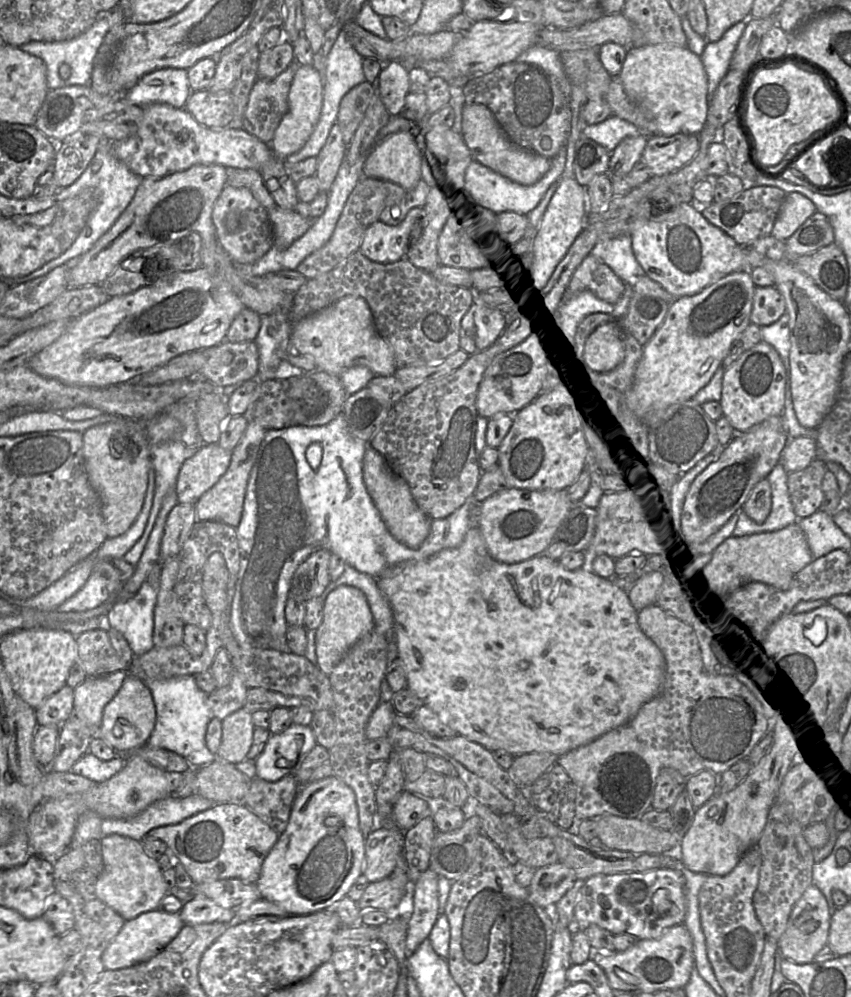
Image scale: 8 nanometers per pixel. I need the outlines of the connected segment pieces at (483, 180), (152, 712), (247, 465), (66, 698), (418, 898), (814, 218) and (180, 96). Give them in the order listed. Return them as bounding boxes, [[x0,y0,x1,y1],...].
[[467,143,567,215],[97,674,156,755],[195,420,267,528],[35,685,74,726],[405,868,439,957],[781,211,834,262],[123,68,191,108]]

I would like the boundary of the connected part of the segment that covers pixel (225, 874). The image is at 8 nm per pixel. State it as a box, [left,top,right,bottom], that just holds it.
[146,803,279,884]

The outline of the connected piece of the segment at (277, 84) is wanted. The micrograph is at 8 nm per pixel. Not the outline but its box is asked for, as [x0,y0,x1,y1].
[239,63,298,144]

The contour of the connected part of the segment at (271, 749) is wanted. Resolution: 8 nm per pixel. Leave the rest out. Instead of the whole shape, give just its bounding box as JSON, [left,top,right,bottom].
[256,723,316,782]

